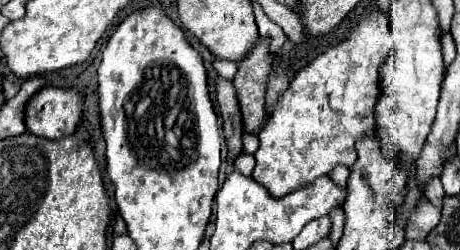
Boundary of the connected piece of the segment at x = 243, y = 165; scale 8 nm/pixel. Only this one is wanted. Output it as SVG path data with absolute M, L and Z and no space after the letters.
M241 154L239 158L235 158L235 170L241 172L243 176L251 176L255 166L255 158L251 154Z

